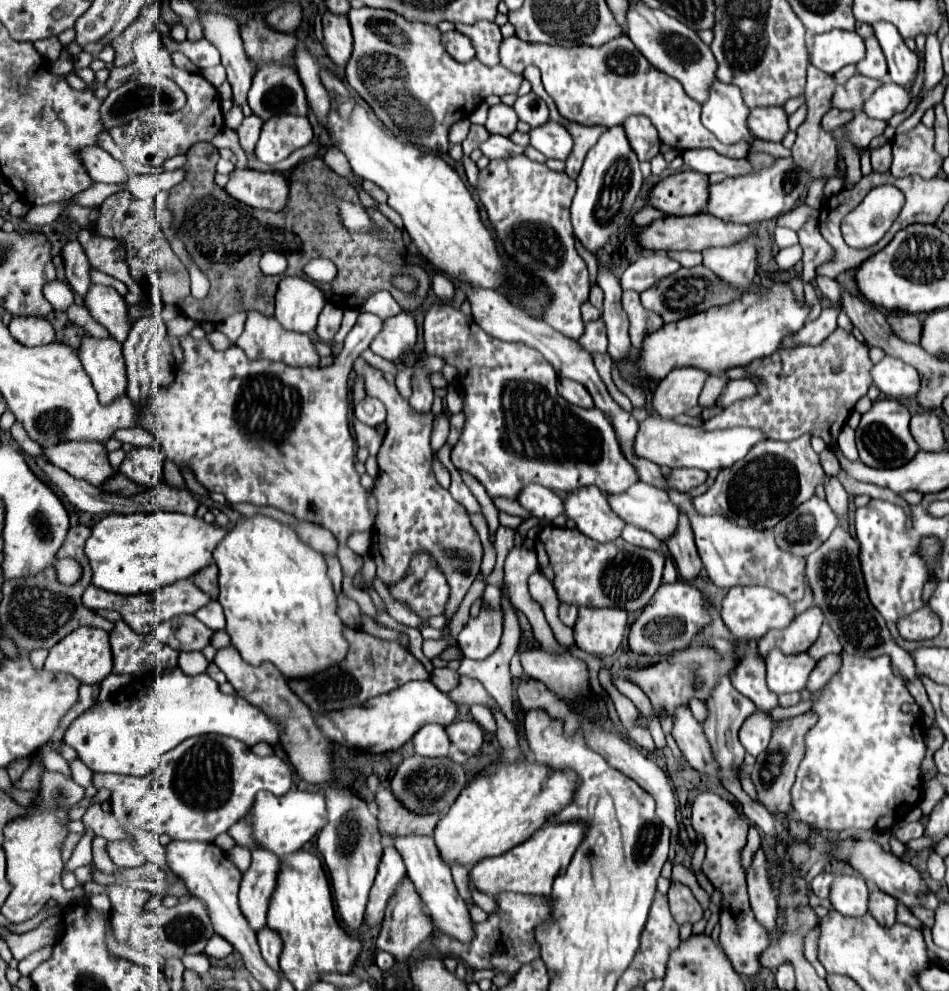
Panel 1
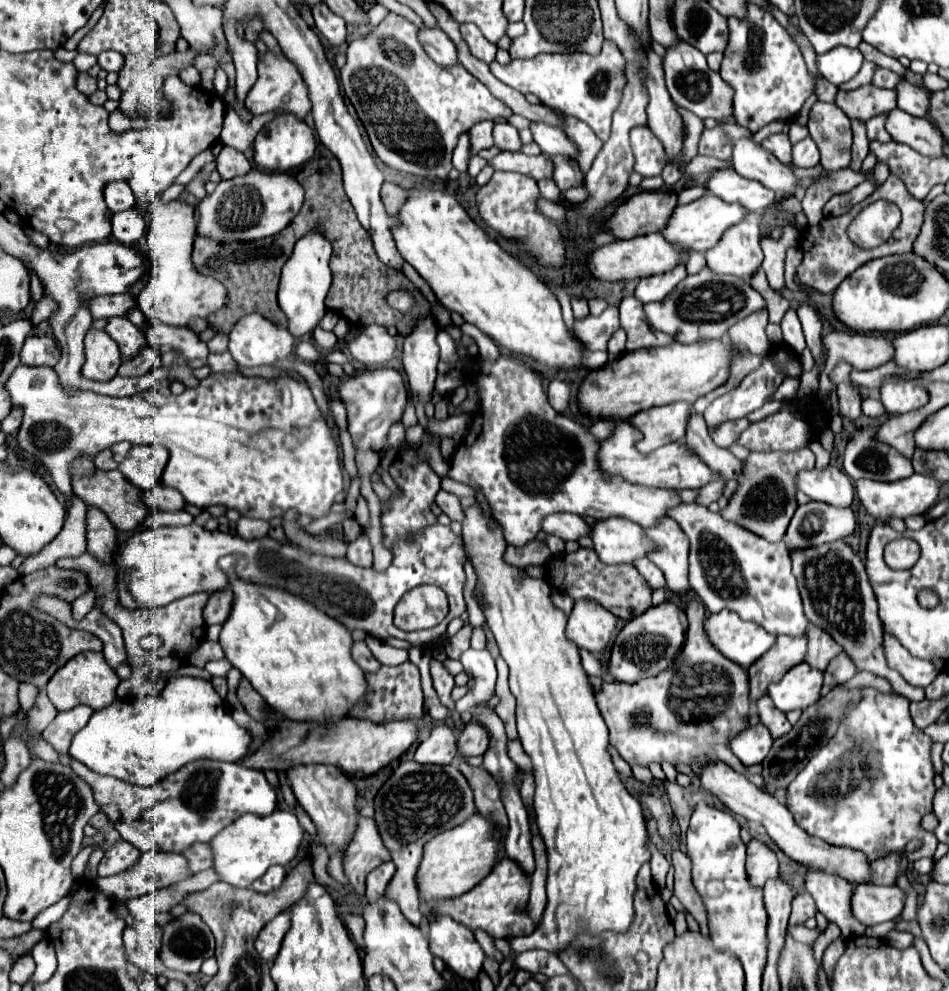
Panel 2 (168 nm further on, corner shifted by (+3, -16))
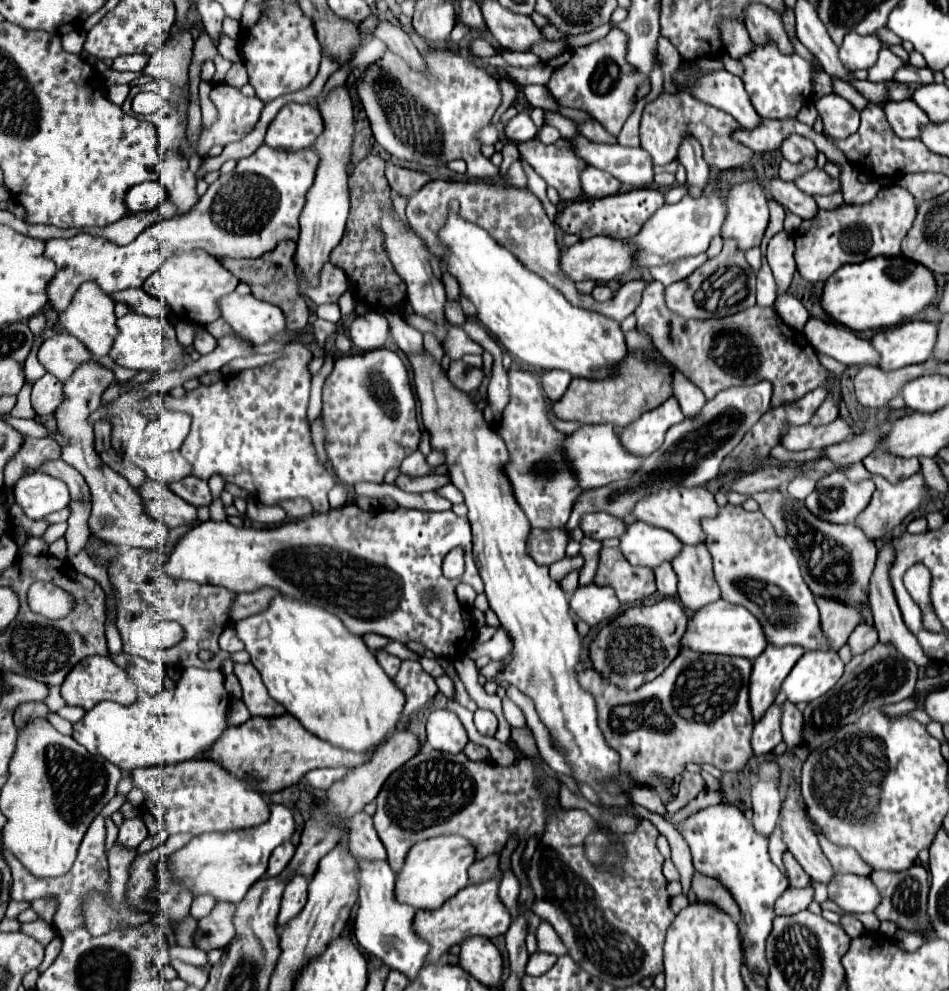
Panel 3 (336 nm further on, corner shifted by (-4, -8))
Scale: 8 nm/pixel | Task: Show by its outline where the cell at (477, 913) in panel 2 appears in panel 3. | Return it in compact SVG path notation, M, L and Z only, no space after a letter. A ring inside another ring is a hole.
M490 878L480 884L470 884L462 888L456 896L446 900L440 908L436 910L418 910L414 916L414 928L418 936L428 940L430 944L430 954L428 962L436 962L444 952L448 952L450 946L458 944L460 940L480 934L486 938L494 938L498 934L504 934L510 926L510 912L506 912L504 902L498 896L500 888L500 878Z

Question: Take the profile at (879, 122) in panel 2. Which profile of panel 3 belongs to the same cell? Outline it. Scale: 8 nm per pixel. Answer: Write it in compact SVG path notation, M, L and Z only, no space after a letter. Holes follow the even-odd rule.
M912 100L886 102L882 108L894 134L900 138L920 138L920 126L930 122L922 108L918 108Z

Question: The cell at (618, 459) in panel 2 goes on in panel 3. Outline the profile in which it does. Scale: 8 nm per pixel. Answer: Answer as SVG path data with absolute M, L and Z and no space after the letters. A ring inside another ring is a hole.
M584 424L574 434L566 438L566 458L570 466L574 464L574 472L578 474L578 482L582 488L598 488L606 486L614 480L626 480L634 476L634 472L644 464L644 456L634 456L622 448L618 440L618 428L612 424Z

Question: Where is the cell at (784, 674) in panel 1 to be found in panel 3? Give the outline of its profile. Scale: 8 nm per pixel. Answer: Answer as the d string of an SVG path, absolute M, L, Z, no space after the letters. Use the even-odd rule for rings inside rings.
M804 652L804 656L796 662L792 672L784 680L782 692L792 704L812 702L818 696L826 694L840 680L842 672L844 662L836 652Z

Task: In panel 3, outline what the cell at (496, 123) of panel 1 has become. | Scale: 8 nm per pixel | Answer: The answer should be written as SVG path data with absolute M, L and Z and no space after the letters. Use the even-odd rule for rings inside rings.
M518 112L512 120L506 122L506 136L510 140L518 140L518 142L524 142L524 140L532 140L538 132L538 128L534 126L532 118L526 114L526 112Z

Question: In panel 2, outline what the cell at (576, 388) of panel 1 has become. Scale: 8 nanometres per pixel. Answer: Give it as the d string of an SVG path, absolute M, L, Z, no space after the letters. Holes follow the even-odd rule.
M559 378L551 380L549 386L547 386L547 398L549 398L549 404L557 412L565 412L567 404L569 404L569 398L571 398L571 390L569 390L567 382L563 382Z

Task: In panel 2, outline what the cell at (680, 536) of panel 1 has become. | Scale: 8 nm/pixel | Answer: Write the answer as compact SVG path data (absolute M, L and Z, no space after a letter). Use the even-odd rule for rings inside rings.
M697 598L687 602L687 640L671 668L633 686L603 680L601 690L593 690L599 712L609 728L609 744L627 764L649 766L653 762L691 764L695 760L715 760L713 746L729 744L731 738L749 726L747 670L719 656L707 644L707 636L703 636L705 614L707 610Z

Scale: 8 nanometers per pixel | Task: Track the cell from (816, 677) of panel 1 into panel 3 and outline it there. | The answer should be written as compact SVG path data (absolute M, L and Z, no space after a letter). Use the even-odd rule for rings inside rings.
M858 624L856 630L850 634L848 638L848 646L850 646L850 652L852 656L858 656L866 650L870 650L874 644L878 642L878 634L876 634L876 628L868 626L868 624Z

